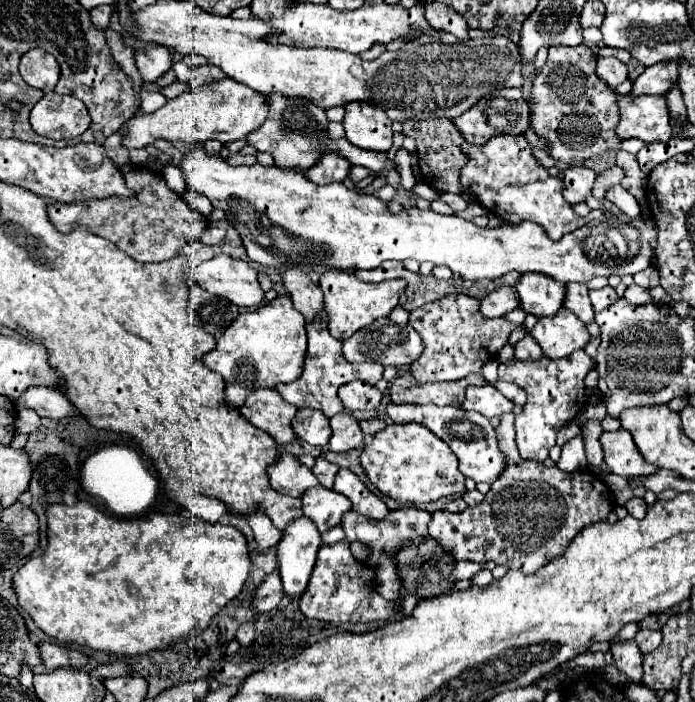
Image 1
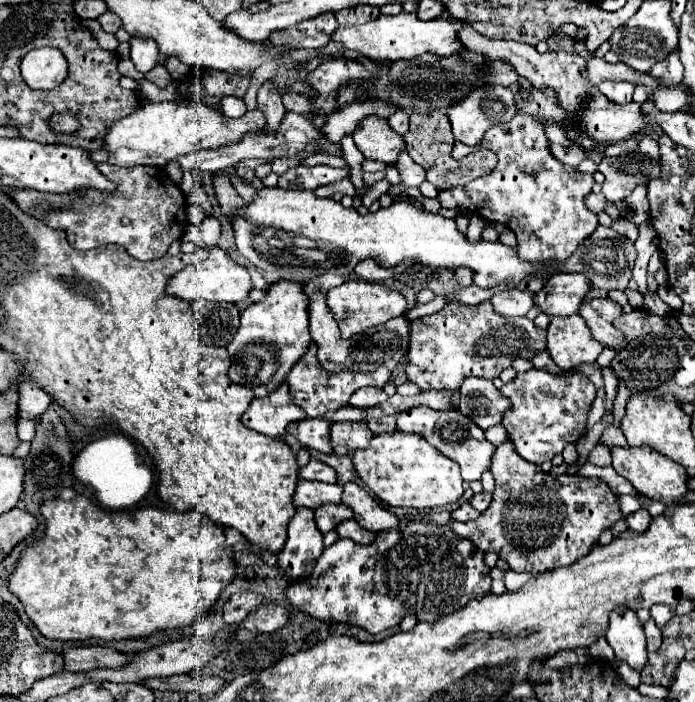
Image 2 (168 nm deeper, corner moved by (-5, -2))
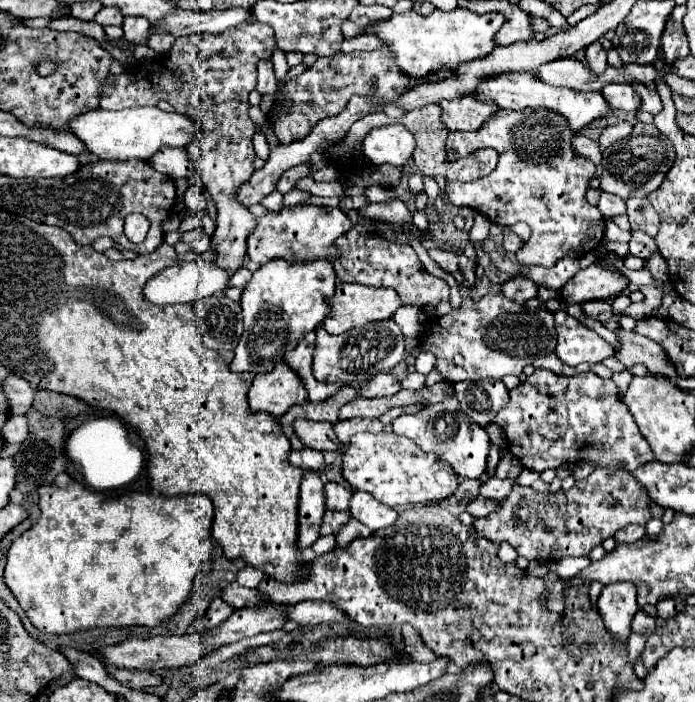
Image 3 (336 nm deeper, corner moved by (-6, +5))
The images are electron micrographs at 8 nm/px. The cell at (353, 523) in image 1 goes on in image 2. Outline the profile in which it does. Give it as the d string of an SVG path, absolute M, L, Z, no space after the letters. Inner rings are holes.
M344 520L342 524L338 524L336 532L338 532L338 538L350 538L356 544L370 544L374 540L374 534L366 532L356 520Z

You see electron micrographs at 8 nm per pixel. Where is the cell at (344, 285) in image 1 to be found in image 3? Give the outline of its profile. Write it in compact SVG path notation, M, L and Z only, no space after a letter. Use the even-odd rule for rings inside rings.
M337 283L333 297L329 297L327 301L329 301L331 311L329 311L327 319L323 321L323 327L333 335L345 333L355 327L363 327L365 323L371 323L371 321L389 319L401 307L401 301L399 301L399 295L395 293L395 289L367 287L367 285L357 285L357 283Z

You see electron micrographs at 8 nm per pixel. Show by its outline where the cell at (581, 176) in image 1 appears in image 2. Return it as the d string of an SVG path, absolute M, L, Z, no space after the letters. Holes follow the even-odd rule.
M590 194L588 198L586 198L586 208L588 210L592 210L594 214L598 214L598 212L602 212L604 208L606 208L606 198L604 198L604 194Z

